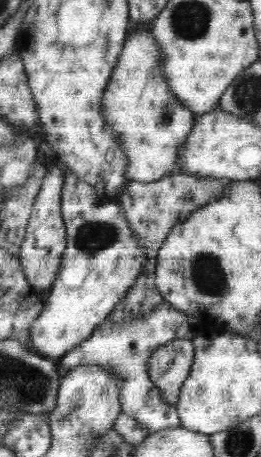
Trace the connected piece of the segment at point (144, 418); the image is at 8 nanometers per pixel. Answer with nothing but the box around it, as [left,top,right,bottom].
[58,302,192,433]

